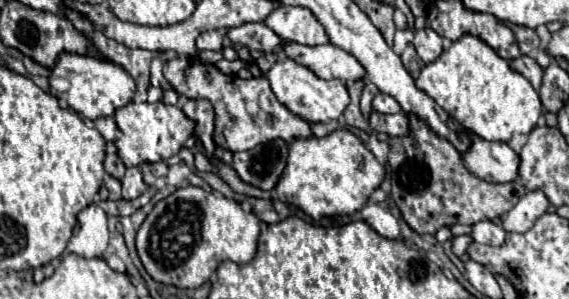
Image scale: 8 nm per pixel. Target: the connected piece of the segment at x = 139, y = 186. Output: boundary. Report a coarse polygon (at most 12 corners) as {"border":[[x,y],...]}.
{"border":[[127,168],[121,180],[123,200],[135,200],[147,190],[141,168]]}

